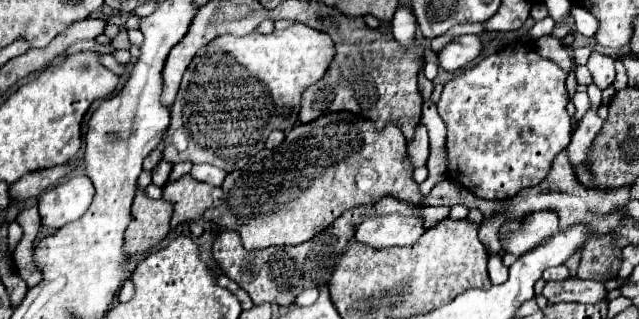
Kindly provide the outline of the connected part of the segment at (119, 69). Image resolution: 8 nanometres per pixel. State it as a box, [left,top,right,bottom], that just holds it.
[97,54,123,76]

